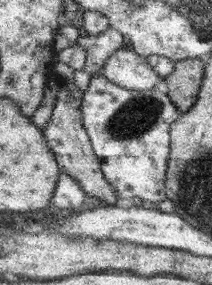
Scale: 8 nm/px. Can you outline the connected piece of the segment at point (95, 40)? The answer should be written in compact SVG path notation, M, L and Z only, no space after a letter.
M111 28L99 36L82 36L77 41L87 51L87 63L83 68L90 74L102 74L106 61L116 51L126 48L124 35L118 30Z

